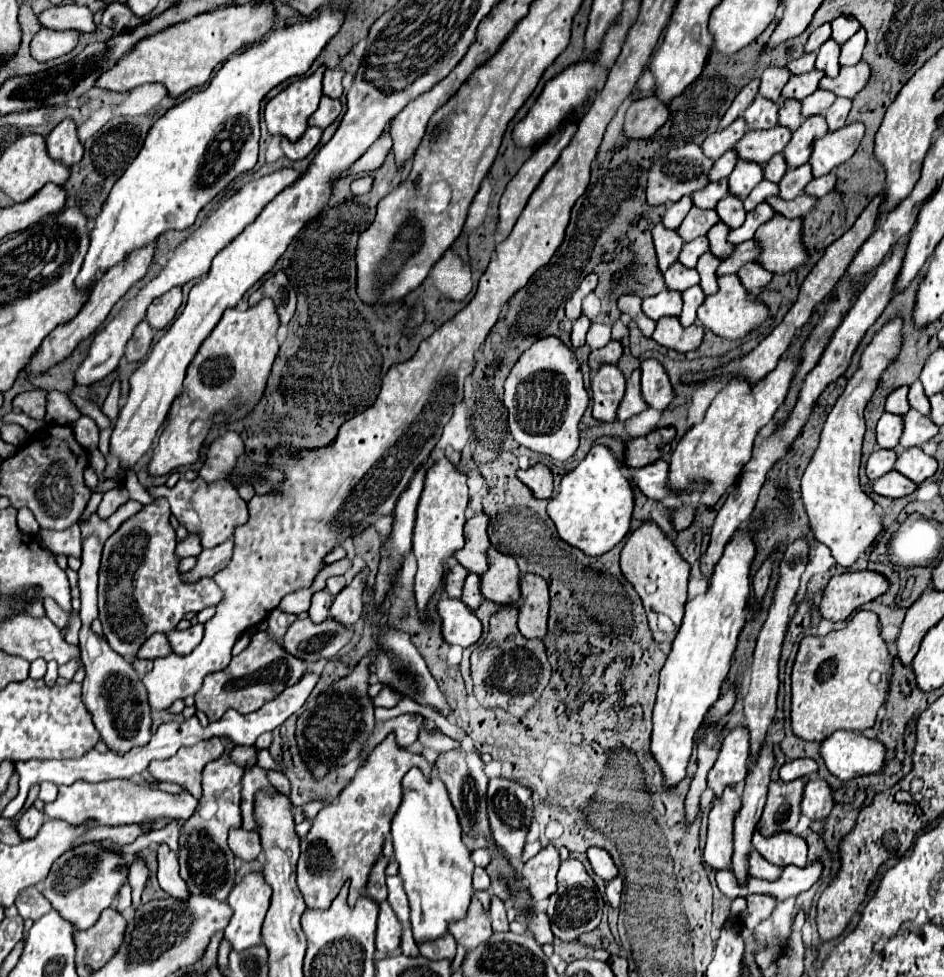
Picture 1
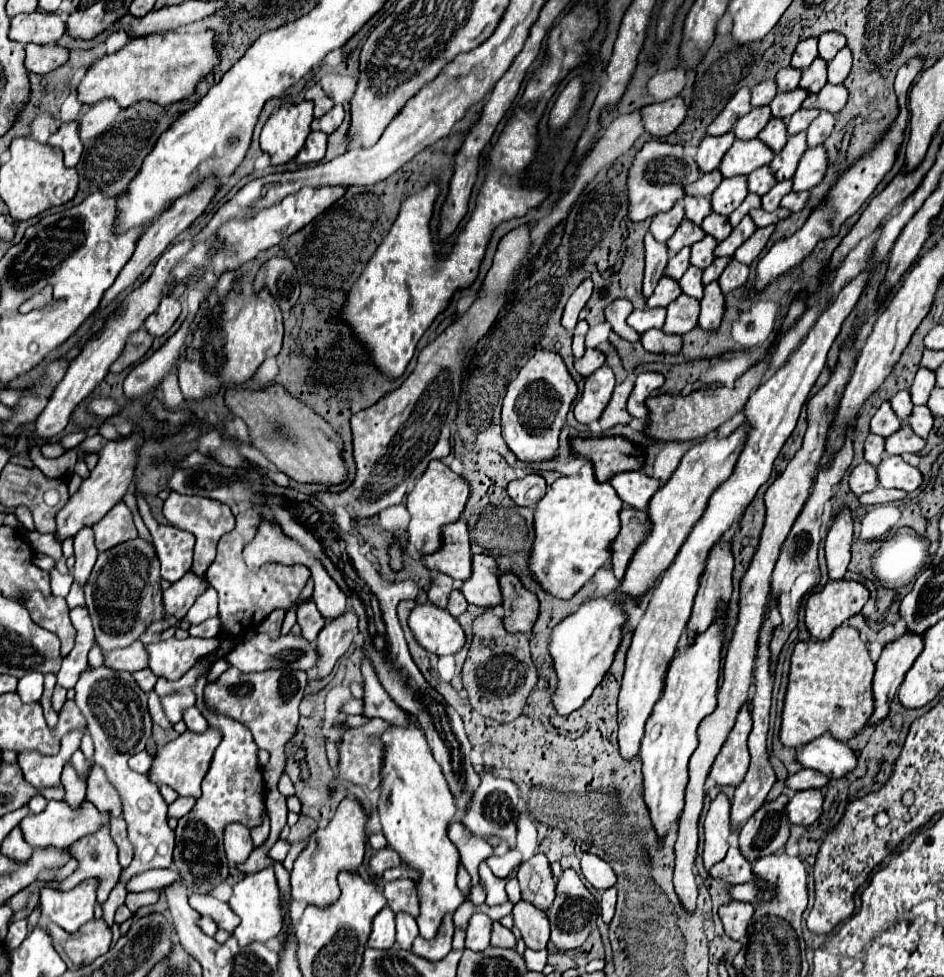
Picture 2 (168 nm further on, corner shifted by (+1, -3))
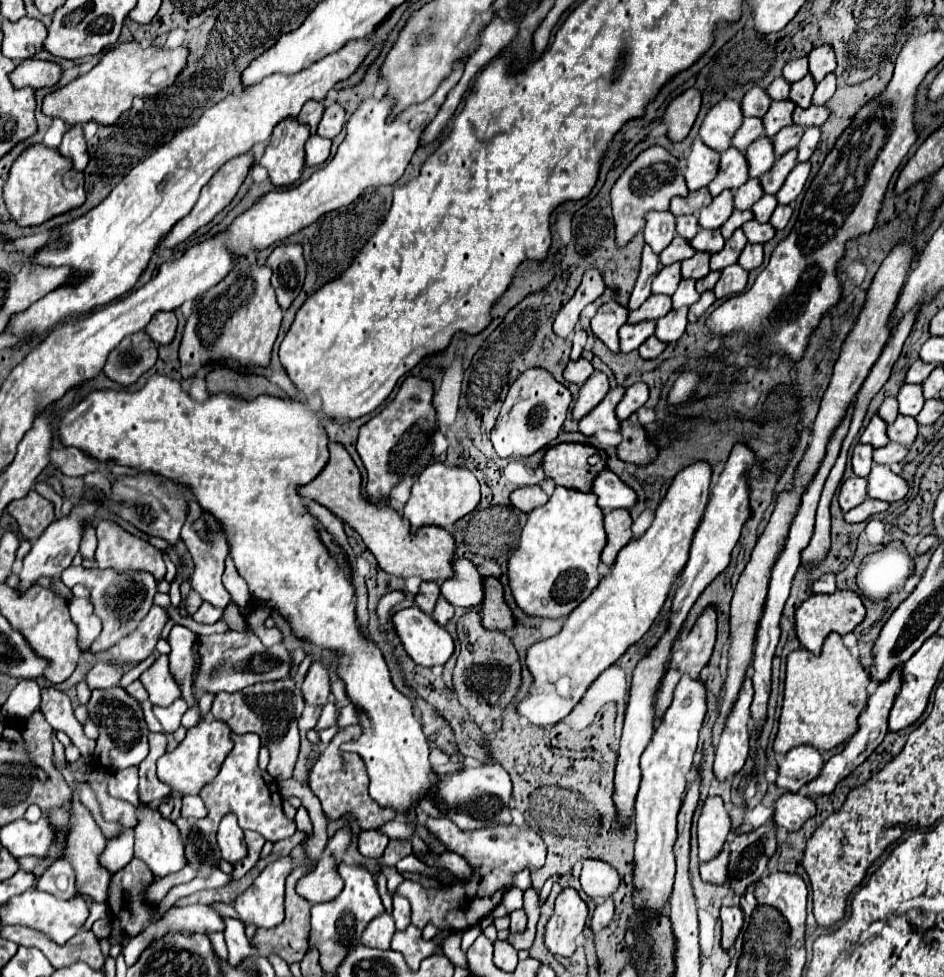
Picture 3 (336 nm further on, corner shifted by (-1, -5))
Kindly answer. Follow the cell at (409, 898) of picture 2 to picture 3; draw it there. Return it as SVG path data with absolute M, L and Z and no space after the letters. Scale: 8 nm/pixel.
M427 819L425 823L427 831L431 835L435 835L437 841L441 841L445 845L447 851L453 851L457 855L461 855L469 867L473 869L471 877L465 881L465 883L453 883L444 887L431 887L431 889L425 889L424 886L419 883L411 883L409 880L403 881L397 889L399 895L407 897L409 903L411 903L411 923L419 929L423 929L427 923L433 923L437 929L441 931L465 931L473 925L477 925L483 917L487 917L503 899L503 895L513 887L513 875L527 869L529 871L535 871L535 869L541 869L545 865L545 843L543 839L531 829L531 827L517 827L517 825L493 825L493 827L485 827L485 829L475 829L475 831L461 831L457 825L453 825L451 821L447 819Z

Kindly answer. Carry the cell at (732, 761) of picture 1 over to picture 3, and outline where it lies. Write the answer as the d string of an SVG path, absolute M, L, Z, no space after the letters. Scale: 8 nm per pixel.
M745 677L737 701L725 721L725 729L715 747L715 777L725 781L743 769L749 755L749 707L753 701L751 679Z

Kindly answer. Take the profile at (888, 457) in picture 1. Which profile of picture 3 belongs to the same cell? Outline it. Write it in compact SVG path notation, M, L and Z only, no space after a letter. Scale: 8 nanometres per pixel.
M849 477L839 489L839 507L845 511L857 507L867 497L867 481L863 477Z

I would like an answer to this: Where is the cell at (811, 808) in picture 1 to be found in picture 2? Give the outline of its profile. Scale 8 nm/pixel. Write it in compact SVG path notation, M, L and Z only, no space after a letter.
M819 789L797 791L787 803L787 815L791 823L809 827L819 819L823 811L823 795Z

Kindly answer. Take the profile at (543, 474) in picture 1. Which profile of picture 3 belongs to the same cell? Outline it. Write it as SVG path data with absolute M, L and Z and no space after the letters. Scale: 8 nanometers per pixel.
M533 485L533 487L521 487L517 491L511 493L511 505L523 513L529 513L533 511L535 507L541 507L547 503L547 495L545 491L539 487L539 485Z

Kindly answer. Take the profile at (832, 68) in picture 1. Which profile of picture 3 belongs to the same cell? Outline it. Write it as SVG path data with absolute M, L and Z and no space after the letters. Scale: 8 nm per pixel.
M805 75L801 81L791 85L789 91L789 99L797 105L797 107L809 107L811 105L811 91L815 91L815 83L811 83L811 75Z

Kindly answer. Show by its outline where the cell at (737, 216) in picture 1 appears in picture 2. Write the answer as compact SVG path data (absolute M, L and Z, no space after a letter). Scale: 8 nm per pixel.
M709 213L707 217L705 217L705 221L701 223L701 227L705 229L705 233L709 233L709 235L713 235L717 241L723 241L723 239L727 239L729 235L731 235L731 231L733 231L733 227L729 225L729 221L727 221L729 217L727 215L721 215L721 213Z

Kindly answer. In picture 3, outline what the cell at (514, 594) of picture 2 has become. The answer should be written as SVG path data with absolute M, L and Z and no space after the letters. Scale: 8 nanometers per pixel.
M483 577L481 623L487 629L499 629L499 631L511 631L511 627L515 627L511 609L503 601L501 583L493 577Z

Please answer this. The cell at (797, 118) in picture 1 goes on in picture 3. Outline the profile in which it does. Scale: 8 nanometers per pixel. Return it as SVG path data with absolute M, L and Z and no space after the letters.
M759 137L755 143L751 143L751 147L745 151L745 159L749 165L749 177L759 177L767 173L775 163L775 155L771 151L771 139Z

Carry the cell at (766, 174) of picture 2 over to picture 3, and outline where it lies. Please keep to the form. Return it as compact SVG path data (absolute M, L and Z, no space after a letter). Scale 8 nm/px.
M749 179L743 187L739 187L733 193L733 207L737 211L745 211L751 209L755 201L759 201L759 197L763 197L763 189L759 187L759 179Z

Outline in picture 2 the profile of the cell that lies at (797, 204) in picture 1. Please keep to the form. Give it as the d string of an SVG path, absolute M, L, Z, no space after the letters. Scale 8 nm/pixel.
M779 207L779 209L773 211L773 213L769 213L769 211L765 211L765 209L753 209L749 215L753 217L753 221L755 221L759 227L767 227L767 225L779 223L781 219L787 219L787 217L791 215L791 211L785 209L785 207Z

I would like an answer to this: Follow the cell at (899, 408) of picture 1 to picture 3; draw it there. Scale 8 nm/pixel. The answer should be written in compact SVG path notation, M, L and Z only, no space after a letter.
M873 415L871 421L869 421L869 425L865 427L863 435L859 437L859 443L867 443L867 445L871 445L871 447L875 447L875 449L887 445L889 439L887 439L887 435L885 435L885 429L887 429L887 425L885 425L877 415Z

